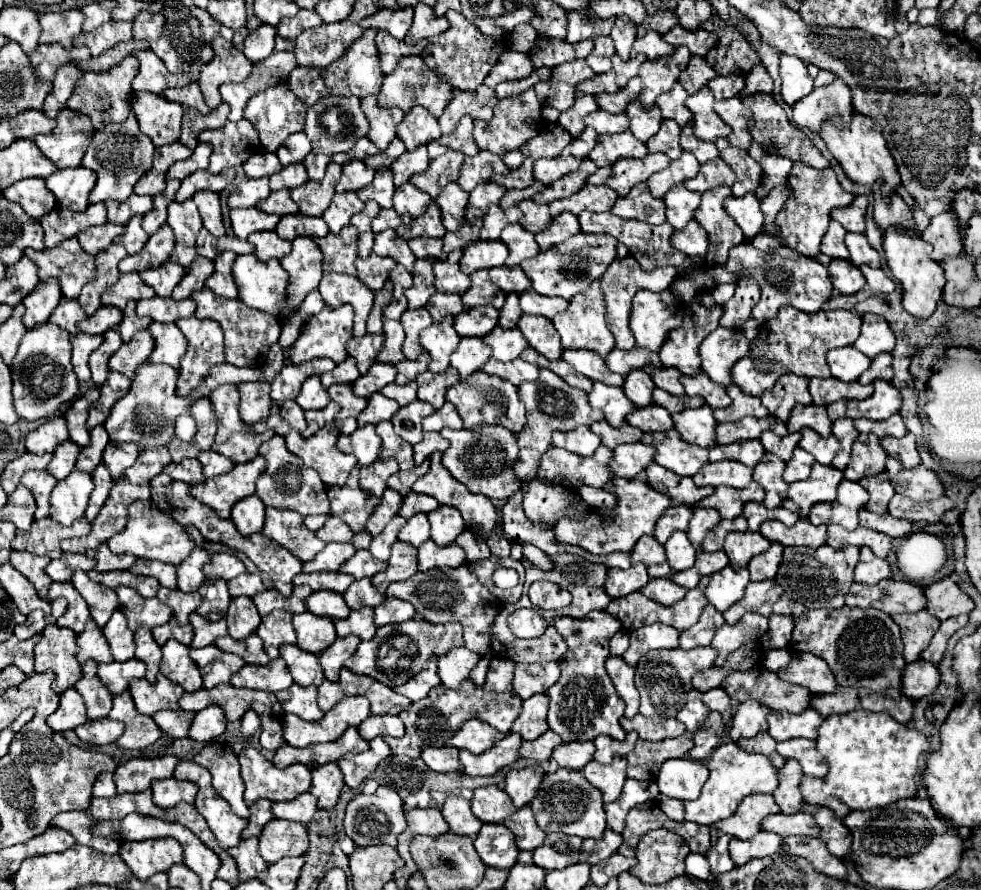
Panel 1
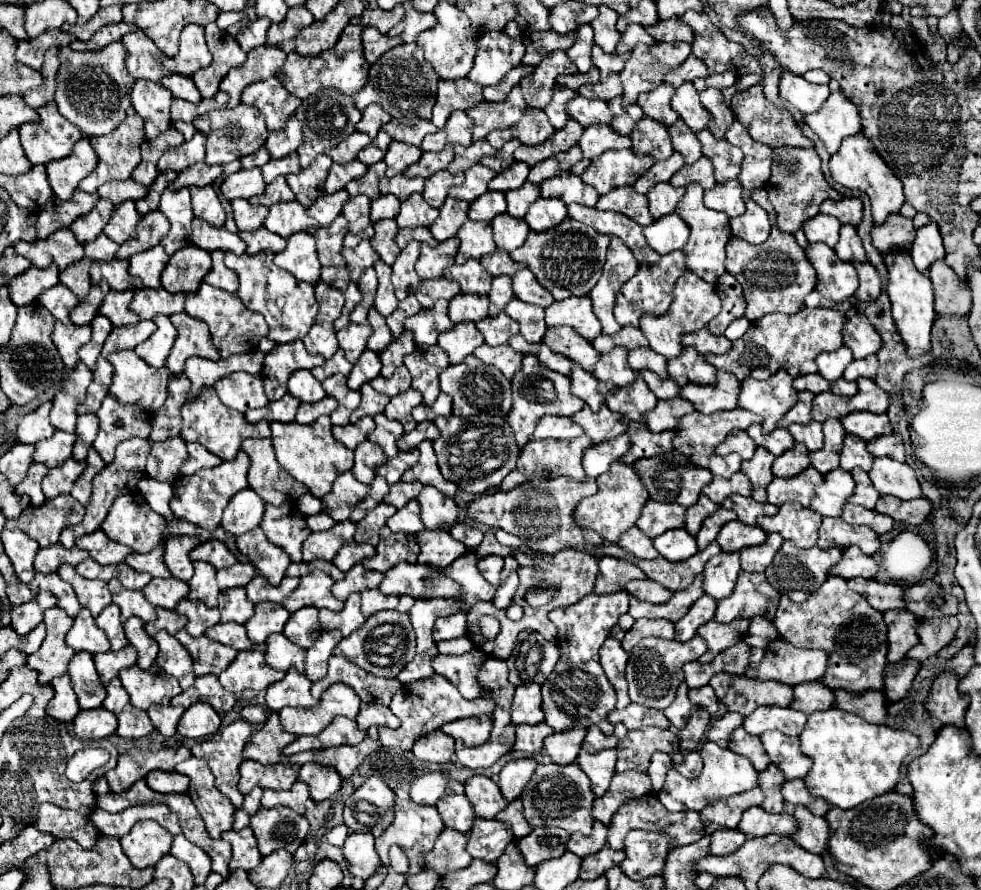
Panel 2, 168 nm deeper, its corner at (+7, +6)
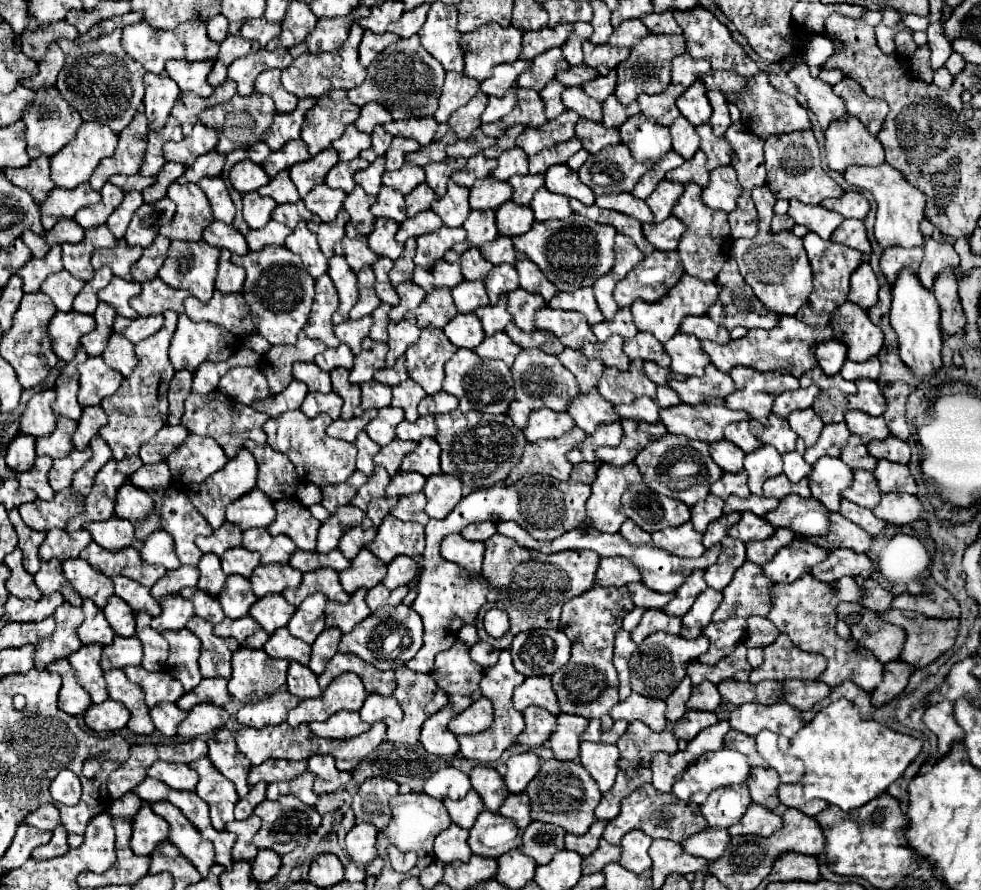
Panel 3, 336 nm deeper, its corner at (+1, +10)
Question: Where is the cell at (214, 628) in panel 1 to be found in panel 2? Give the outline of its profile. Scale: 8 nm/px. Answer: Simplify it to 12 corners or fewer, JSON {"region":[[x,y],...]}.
{"region":[[181,599],[177,613],[187,615],[187,631],[203,635],[219,623],[219,609]]}

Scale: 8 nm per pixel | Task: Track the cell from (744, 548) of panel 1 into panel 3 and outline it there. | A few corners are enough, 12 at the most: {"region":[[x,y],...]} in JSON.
{"region":[[743,511],[727,533],[749,543],[771,537],[775,529],[763,517]]}

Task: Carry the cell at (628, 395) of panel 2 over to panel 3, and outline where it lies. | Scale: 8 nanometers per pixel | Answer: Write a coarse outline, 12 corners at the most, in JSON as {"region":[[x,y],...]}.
{"region":[[643,361],[607,367],[599,393],[613,405],[655,397]]}

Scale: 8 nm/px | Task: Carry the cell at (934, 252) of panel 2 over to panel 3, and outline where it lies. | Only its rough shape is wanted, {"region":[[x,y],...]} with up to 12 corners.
{"region":[[925,237],[919,279],[931,289],[939,273],[959,265],[951,243]]}

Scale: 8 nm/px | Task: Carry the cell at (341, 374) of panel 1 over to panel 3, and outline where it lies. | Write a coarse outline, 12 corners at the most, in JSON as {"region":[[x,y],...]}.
{"region":[[347,345],[327,349],[315,363],[323,371],[353,367],[353,353]]}

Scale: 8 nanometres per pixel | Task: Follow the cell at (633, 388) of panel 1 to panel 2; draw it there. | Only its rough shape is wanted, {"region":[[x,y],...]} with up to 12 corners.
{"region":[[615,347],[603,353],[593,377],[615,387],[633,383],[627,351]]}

